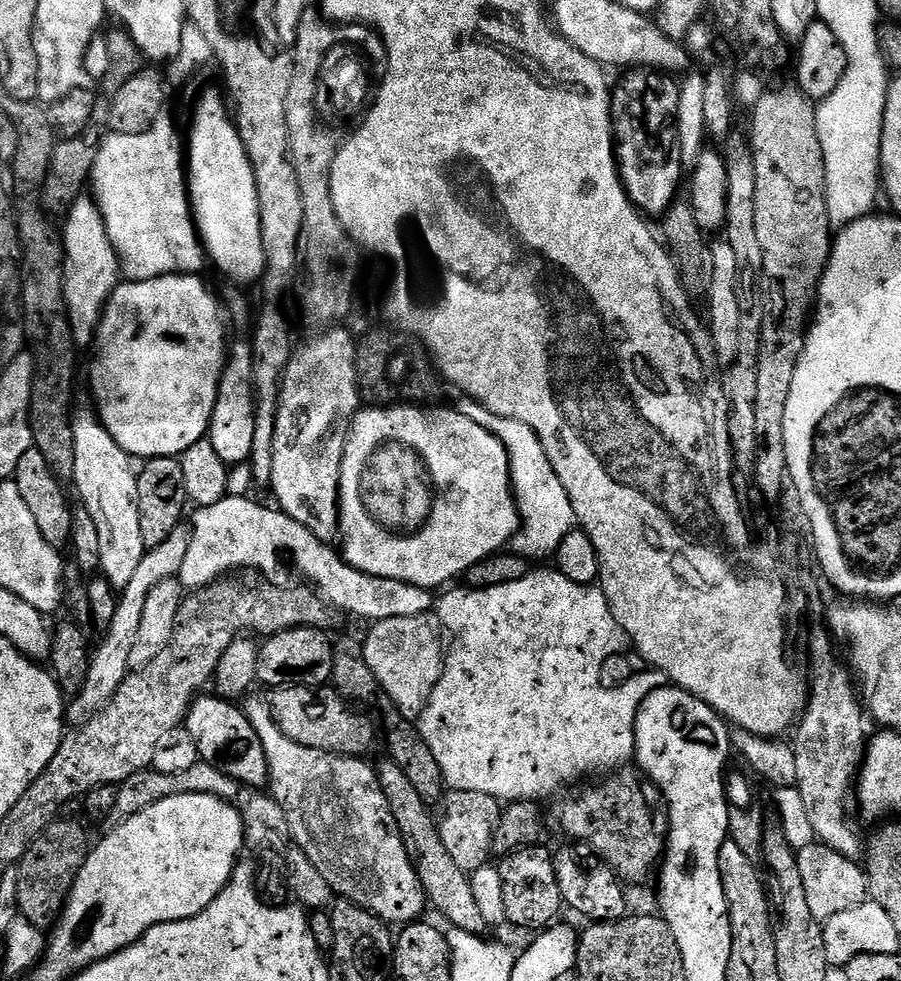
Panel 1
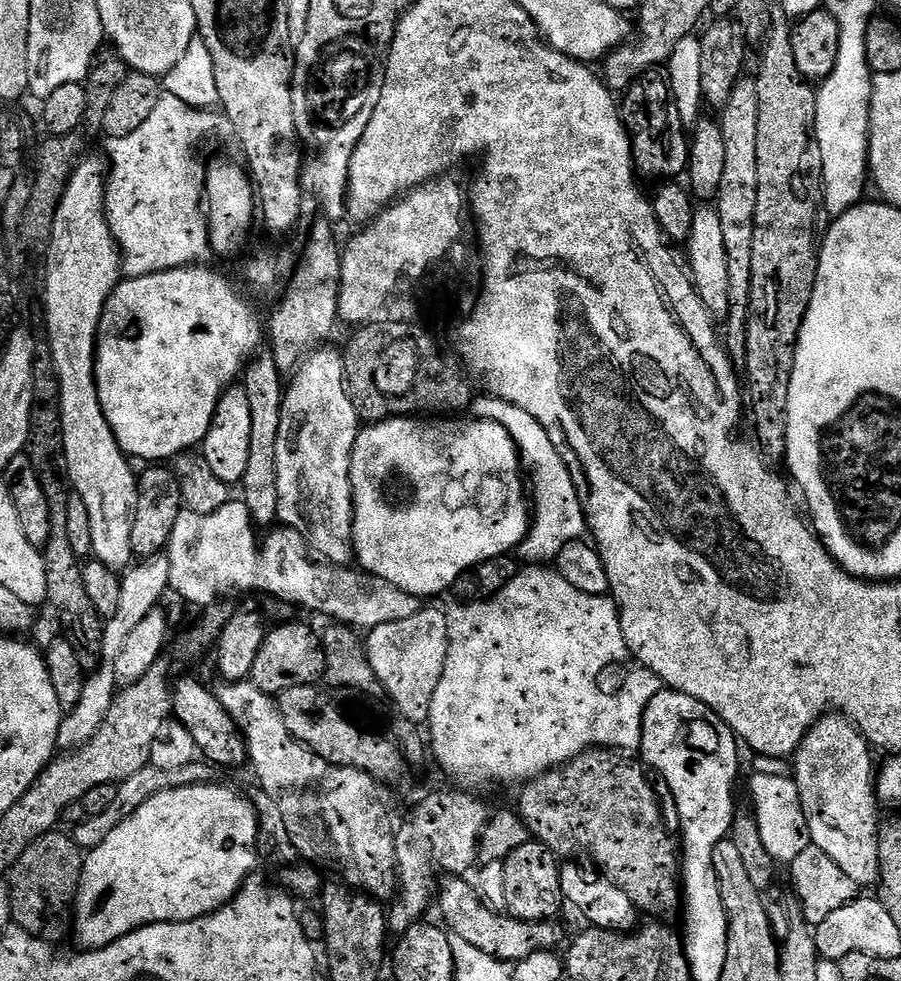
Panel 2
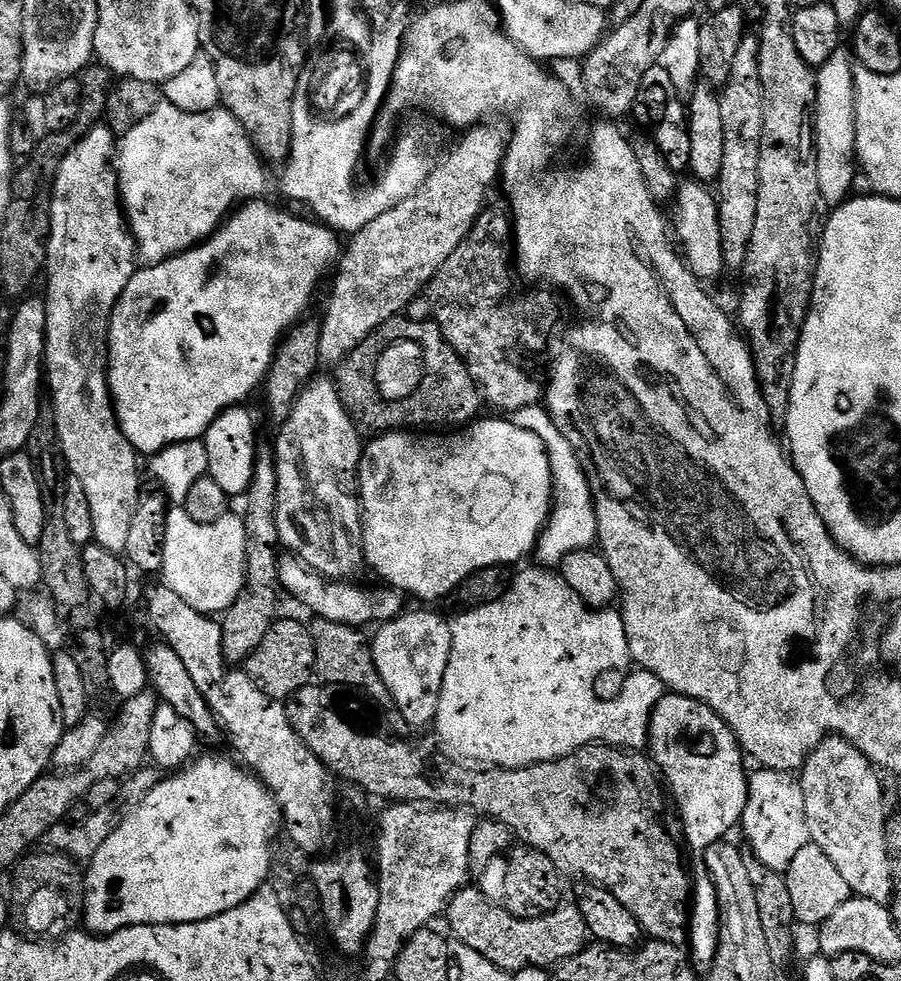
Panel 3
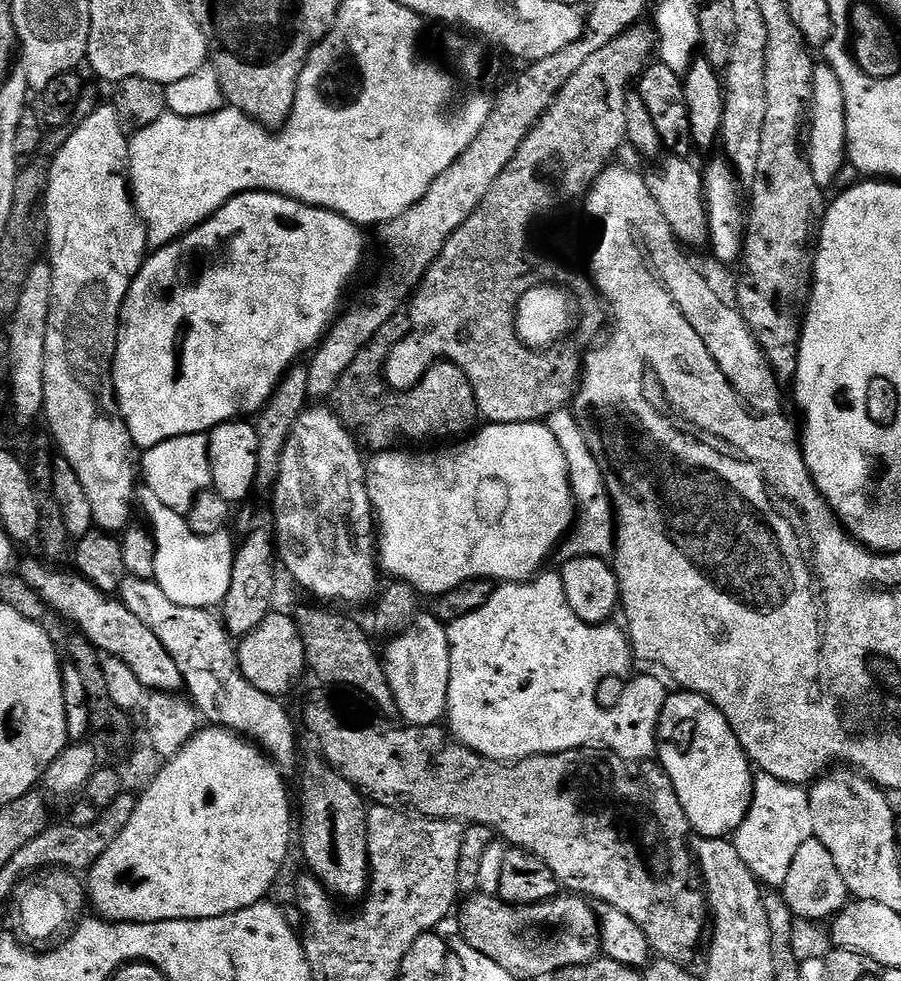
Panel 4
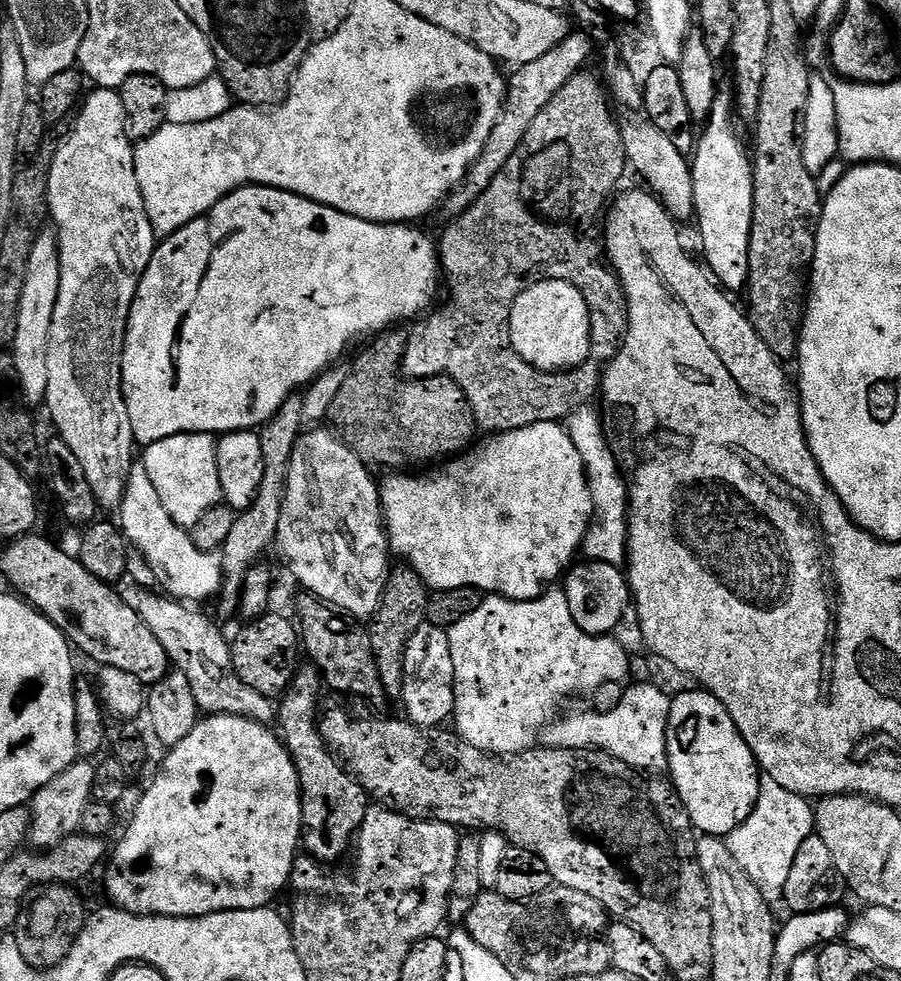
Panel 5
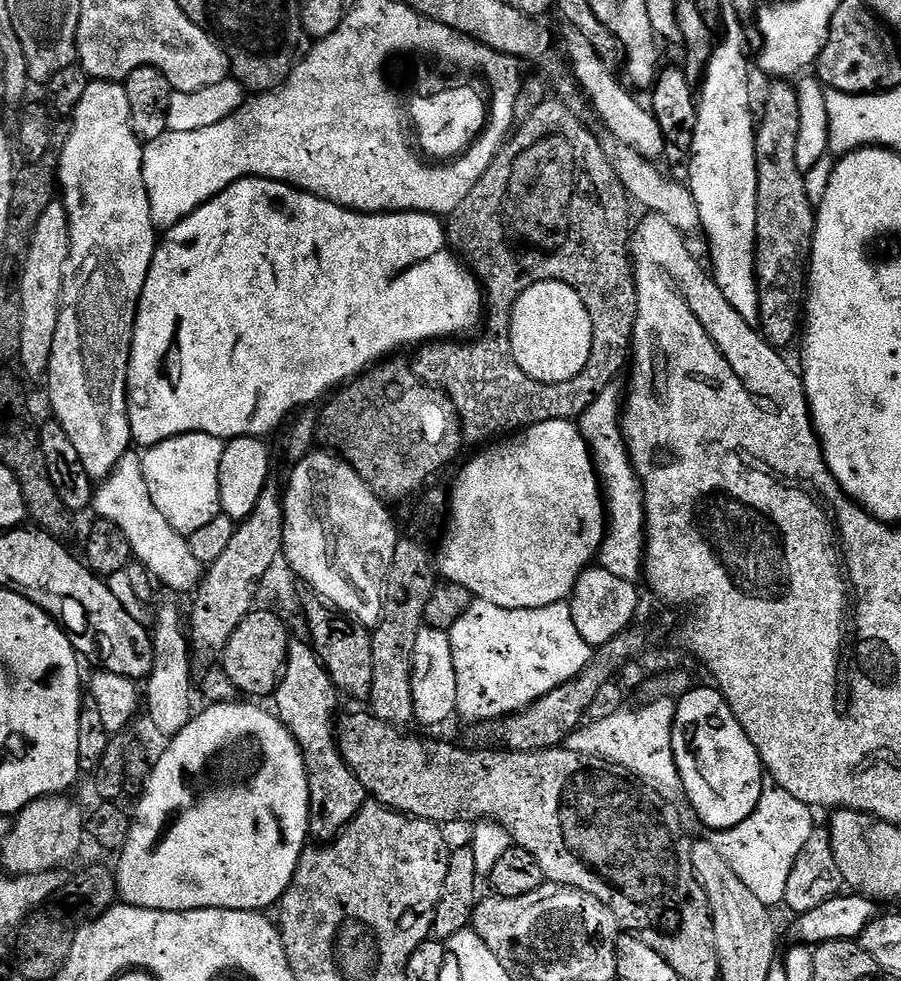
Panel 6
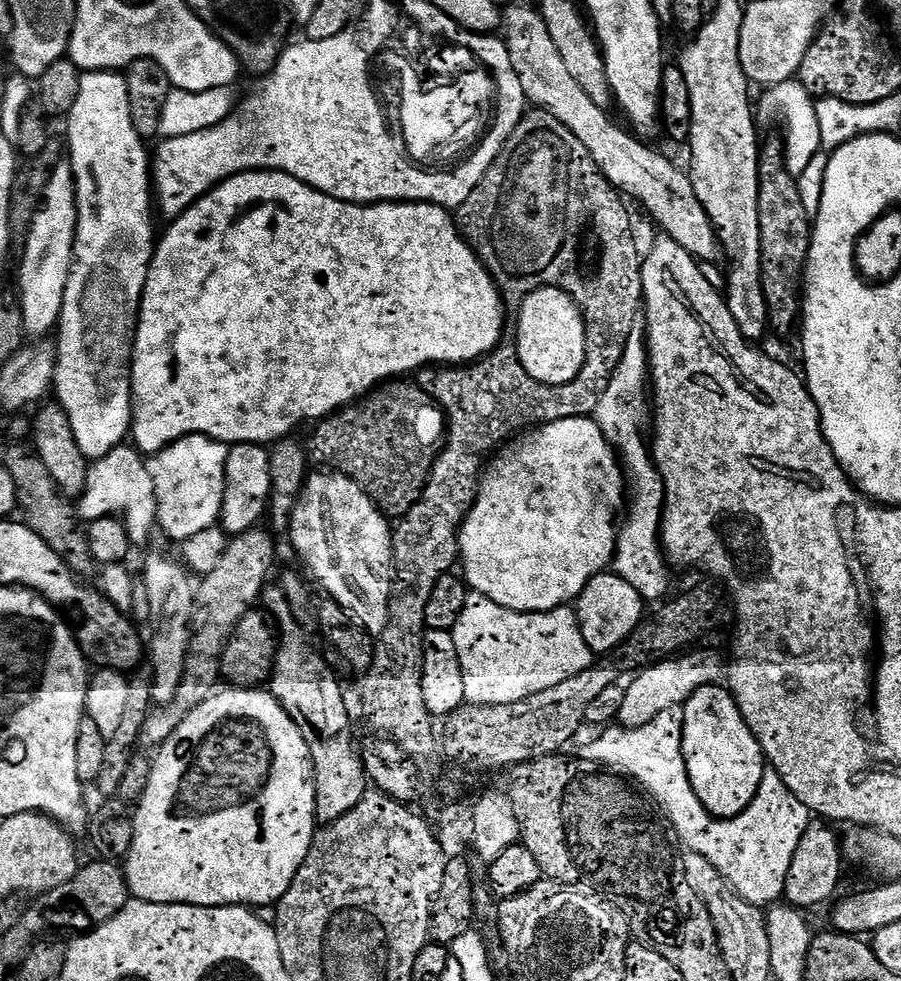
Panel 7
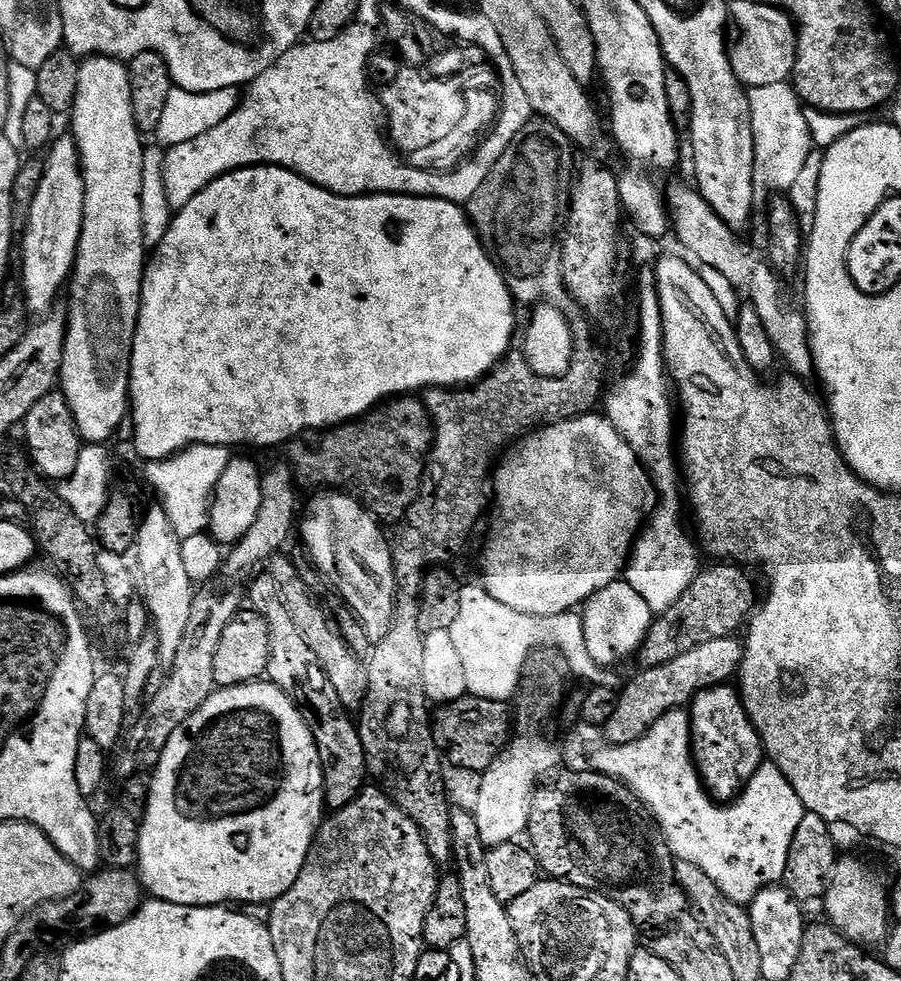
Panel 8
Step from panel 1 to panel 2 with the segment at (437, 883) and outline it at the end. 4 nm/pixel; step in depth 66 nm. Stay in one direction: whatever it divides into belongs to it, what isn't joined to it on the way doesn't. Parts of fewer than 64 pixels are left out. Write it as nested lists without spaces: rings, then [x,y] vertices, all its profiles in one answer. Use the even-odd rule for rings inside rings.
[[[448,874],[443,877],[444,881],[439,881],[438,892],[440,888],[440,916],[443,927],[447,929],[451,935],[464,939],[470,942],[470,946],[475,946],[477,950],[482,950],[482,954],[490,954],[496,960],[505,962],[519,962],[525,960],[532,952],[551,952],[559,949],[559,944],[565,943],[564,932],[559,928],[559,923],[556,922],[541,922],[539,924],[528,924],[524,920],[515,920],[514,917],[505,914],[504,912],[495,912],[493,908],[489,908],[484,903],[483,896],[479,891],[468,881],[468,878],[461,878],[456,874]]]

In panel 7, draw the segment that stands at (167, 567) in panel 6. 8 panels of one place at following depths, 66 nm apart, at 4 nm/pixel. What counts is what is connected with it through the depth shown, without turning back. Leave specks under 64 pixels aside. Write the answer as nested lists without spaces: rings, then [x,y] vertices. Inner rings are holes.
[[[121,446],[95,461],[88,469],[84,493],[78,498],[78,512],[88,522],[104,516],[117,517],[124,521],[133,545],[146,543],[152,531],[158,528],[155,488],[150,480],[147,459],[135,447]]]

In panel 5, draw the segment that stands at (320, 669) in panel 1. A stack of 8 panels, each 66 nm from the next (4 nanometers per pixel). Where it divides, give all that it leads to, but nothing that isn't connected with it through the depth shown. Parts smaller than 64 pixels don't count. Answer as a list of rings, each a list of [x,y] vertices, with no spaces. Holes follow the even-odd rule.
[[[265,614],[247,621],[243,625],[245,628],[236,637],[231,637],[230,643],[238,678],[242,678],[242,682],[250,686],[250,690],[258,690],[258,694],[280,698],[296,677],[296,669],[302,660],[302,645],[297,625],[284,616],[272,615]]]

